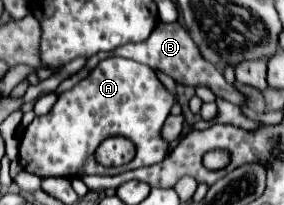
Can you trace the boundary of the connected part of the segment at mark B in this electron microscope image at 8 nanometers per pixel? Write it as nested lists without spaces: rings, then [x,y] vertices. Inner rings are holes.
[[[159,22],[159,24],[155,26],[155,30],[151,32],[151,36],[149,36],[145,42],[139,42],[139,44],[125,44],[125,46],[113,50],[113,52],[99,52],[95,58],[87,60],[85,68],[81,68],[77,74],[73,74],[73,76],[69,76],[67,80],[63,80],[63,82],[59,84],[59,88],[57,88],[57,94],[65,92],[65,90],[71,90],[71,88],[73,88],[79,80],[83,80],[101,60],[105,60],[105,58],[109,58],[109,56],[121,56],[121,58],[129,58],[129,60],[147,64],[147,66],[151,66],[153,70],[159,70],[159,72],[165,72],[167,76],[171,76],[177,84],[183,84],[183,86],[205,86],[205,88],[209,88],[217,98],[223,98],[223,100],[233,102],[233,104],[237,104],[237,106],[243,104],[243,96],[241,96],[231,84],[225,82],[223,74],[221,74],[215,66],[211,68],[211,64],[201,58],[201,54],[199,54],[199,50],[197,50],[195,42],[191,40],[191,36],[187,34],[187,30],[185,30],[179,22],[173,22],[173,24],[163,24],[163,22]]]

